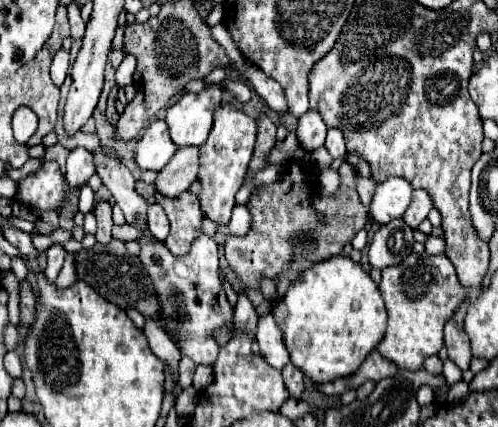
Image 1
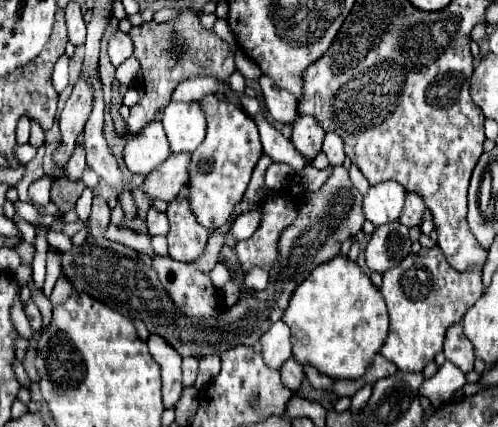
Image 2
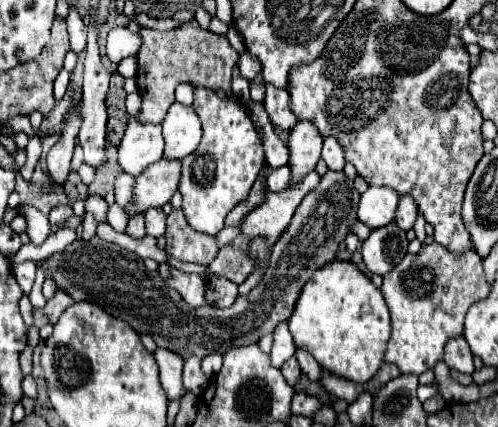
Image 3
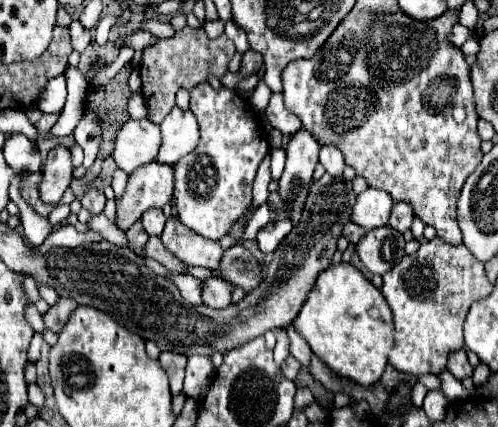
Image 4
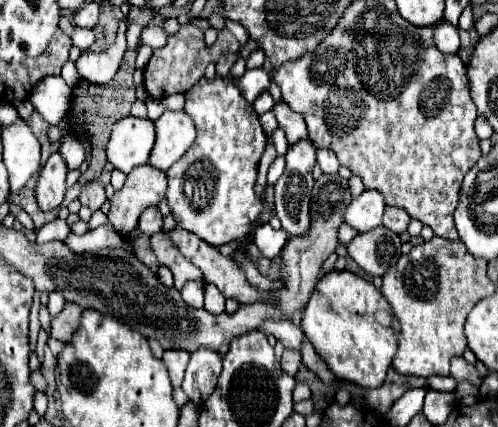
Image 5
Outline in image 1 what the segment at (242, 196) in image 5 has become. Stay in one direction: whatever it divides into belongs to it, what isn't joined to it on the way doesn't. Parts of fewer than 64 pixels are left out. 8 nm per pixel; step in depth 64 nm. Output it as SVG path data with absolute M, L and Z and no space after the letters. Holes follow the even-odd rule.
M222 104L214 112L214 122L208 140L200 146L200 192L196 194L200 200L202 216L216 222L216 224L228 224L232 208L236 206L236 192L244 184L248 164L254 154L254 142L256 142L258 126L254 118L246 116L232 104Z

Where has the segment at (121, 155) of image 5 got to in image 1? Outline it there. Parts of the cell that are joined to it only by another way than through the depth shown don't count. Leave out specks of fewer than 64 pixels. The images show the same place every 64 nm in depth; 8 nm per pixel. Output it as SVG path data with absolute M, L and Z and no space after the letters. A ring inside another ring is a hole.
M154 120L144 136L136 142L132 150L132 158L140 170L160 170L168 160L176 154L176 144L168 134L168 126L164 120Z

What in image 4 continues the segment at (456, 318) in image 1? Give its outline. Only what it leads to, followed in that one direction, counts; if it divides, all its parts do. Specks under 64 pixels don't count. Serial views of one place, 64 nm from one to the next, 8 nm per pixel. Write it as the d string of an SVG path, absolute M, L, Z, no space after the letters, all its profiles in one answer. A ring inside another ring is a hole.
M458 350L458 352L454 352L454 354L448 358L448 370L450 370L450 374L452 374L456 380L464 380L464 378L472 376L472 372L474 372L474 368L470 366L464 350Z

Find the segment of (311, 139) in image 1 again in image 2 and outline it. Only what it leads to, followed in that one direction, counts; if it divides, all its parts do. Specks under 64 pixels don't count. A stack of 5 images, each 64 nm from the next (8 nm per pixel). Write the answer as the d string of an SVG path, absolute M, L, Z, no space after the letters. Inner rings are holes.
M298 116L292 126L290 140L292 140L296 152L306 158L306 164L312 164L312 160L322 150L324 130L320 128L320 124L316 124L316 120L312 116Z

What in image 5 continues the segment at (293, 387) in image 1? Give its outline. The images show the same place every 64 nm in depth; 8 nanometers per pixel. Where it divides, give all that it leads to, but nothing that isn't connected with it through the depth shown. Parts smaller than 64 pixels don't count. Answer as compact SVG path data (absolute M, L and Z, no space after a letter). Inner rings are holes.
M284 350L282 358L280 358L280 366L282 366L282 370L284 370L286 374L292 374L292 376L298 372L300 362L302 362L300 352L292 352L292 350Z

